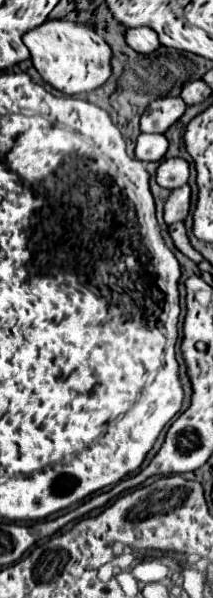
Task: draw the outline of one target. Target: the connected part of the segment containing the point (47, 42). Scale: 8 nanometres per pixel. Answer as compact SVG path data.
M51 19L25 33L23 43L29 47L33 67L43 81L67 95L95 91L111 77L111 45L103 41L103 35L99 35L93 25Z

